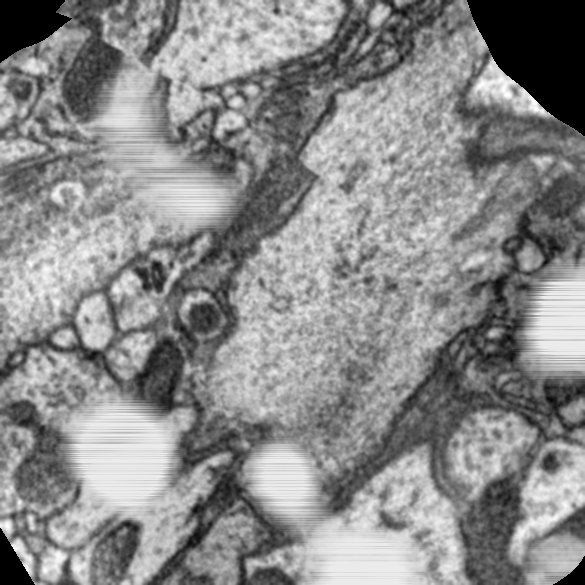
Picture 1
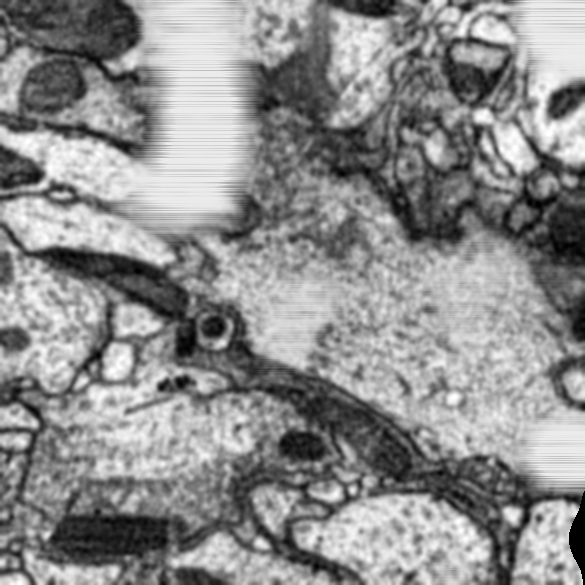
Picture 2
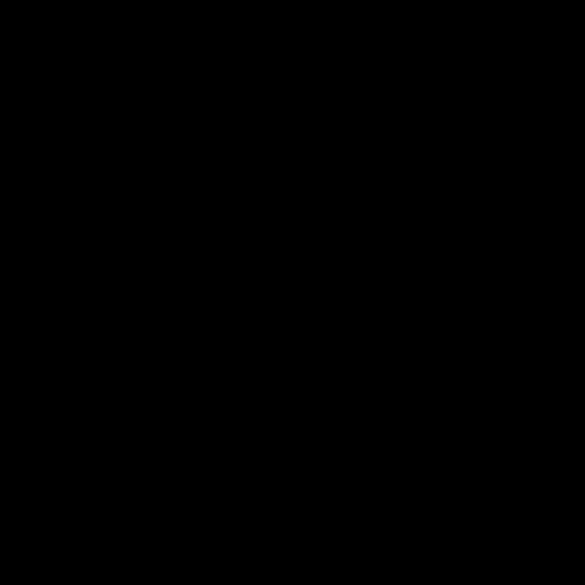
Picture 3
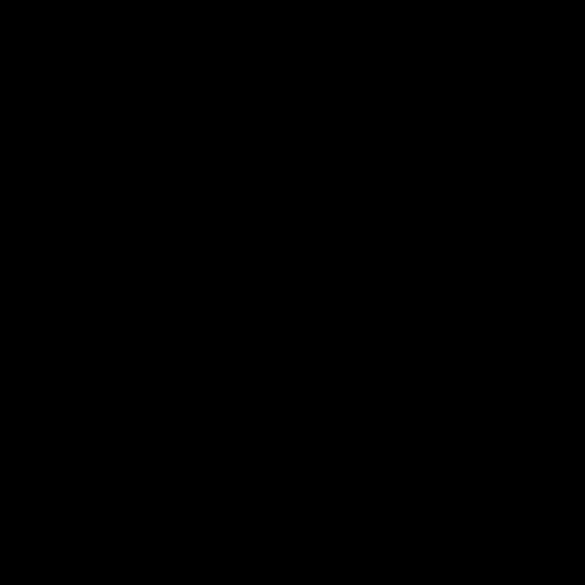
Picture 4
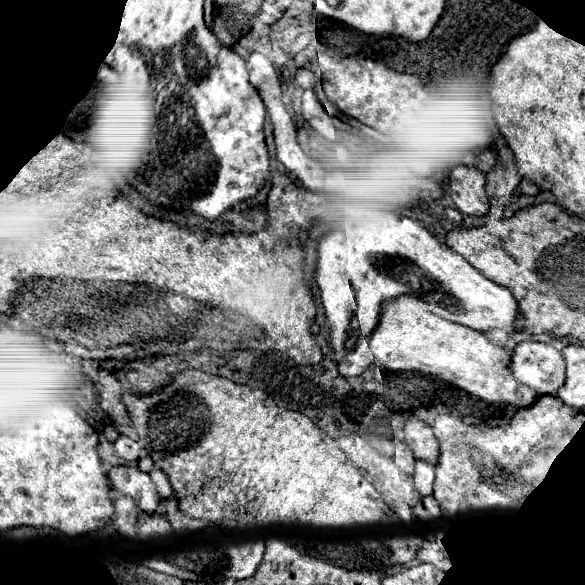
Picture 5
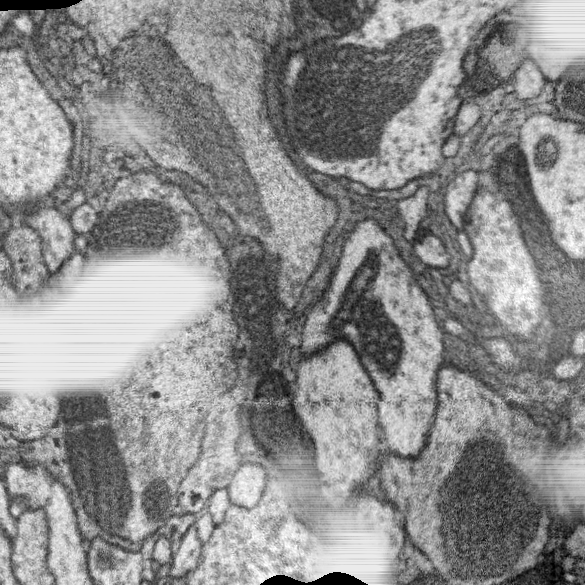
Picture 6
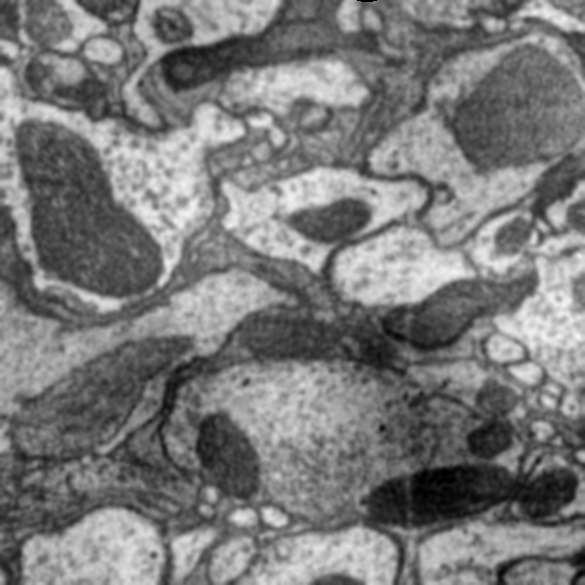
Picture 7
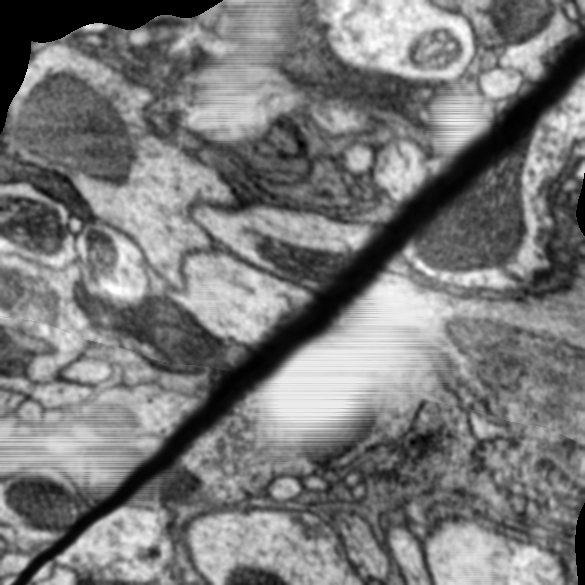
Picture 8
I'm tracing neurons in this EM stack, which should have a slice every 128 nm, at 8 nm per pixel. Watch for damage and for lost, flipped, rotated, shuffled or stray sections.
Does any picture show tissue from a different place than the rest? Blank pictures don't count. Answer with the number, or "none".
none

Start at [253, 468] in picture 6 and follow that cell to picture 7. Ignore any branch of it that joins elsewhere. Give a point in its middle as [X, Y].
[499, 350]

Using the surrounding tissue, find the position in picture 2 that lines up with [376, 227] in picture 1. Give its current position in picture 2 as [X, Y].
[411, 357]

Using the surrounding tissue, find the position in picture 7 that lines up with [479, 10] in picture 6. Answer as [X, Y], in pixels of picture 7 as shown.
[19, 91]

